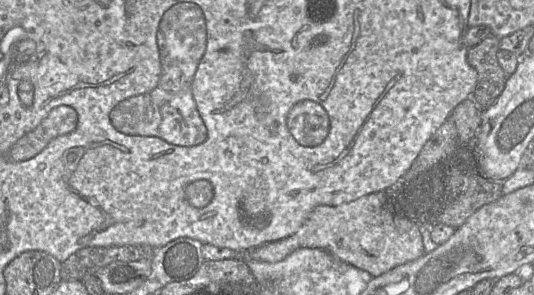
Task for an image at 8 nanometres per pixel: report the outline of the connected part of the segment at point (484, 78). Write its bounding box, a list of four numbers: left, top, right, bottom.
[467,35,507,112]

